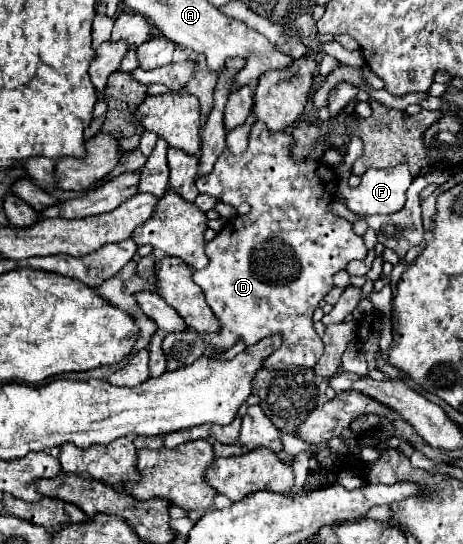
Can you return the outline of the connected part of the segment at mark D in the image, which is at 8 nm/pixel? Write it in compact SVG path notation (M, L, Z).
M256 121L256 123L252 125L252 131L250 131L248 149L246 149L240 157L234 157L234 155L230 155L228 151L224 151L224 153L220 155L220 159L216 161L212 173L196 181L198 189L204 189L204 193L216 197L216 199L222 201L222 203L228 203L228 205L234 205L234 207L238 207L238 205L242 205L242 203L248 203L248 205L250 205L250 213L248 213L248 215L244 215L244 217L240 217L240 219L230 219L230 221L222 227L222 231L220 231L212 241L206 243L206 255L208 255L210 263L208 263L208 267L204 267L204 269L200 269L200 271L194 271L194 282L202 288L208 305L215 316L218 317L218 321L220 321L220 331L218 331L218 333L196 333L196 335L202 337L202 341L206 343L206 347L214 347L214 349L230 349L230 347L234 347L238 341L244 341L246 345L254 345L254 343L258 343L258 341L264 339L264 337L280 335L280 337L282 337L282 345L280 345L272 355L268 355L268 357L264 359L264 365L262 365L264 369L272 369L272 371L280 371L280 369L286 369L286 367L290 367L290 365L314 369L316 361L318 361L318 359L322 357L322 353L324 353L324 343L322 343L322 337L314 331L312 313L318 309L320 299L332 289L332 275L338 273L338 271L342 271L352 259L364 259L364 257L368 255L368 249L366 249L362 237L358 237L358 235L352 231L352 223L346 221L346 219L336 217L336 215L328 209L328 203L334 199L334 197L332 197L332 195L334 195L334 187L336 187L336 183L338 183L338 175L334 173L334 169L330 169L330 167L326 167L326 165L322 165L322 163L316 163L316 161L294 161L294 159L290 159L290 143L292 143L292 135L288 135L288 133L268 133L268 131L266 131L266 125Z

